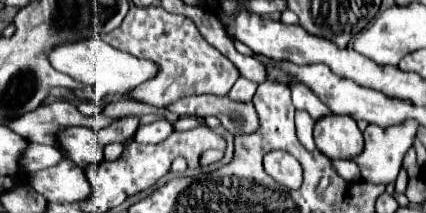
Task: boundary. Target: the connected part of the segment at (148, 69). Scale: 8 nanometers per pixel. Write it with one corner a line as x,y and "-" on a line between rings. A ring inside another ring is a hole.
90,37
90,39
84,39
84,41
60,45
60,47
50,51
48,59
50,59
50,63
56,71
62,71
62,73
70,75
74,81
82,83
84,87
94,89
98,95
103,95
103,98
104,95
110,95
110,97
128,99
130,93
136,87
140,87
140,83
146,83
148,79
154,79
156,71
160,71
156,67
156,63
152,63
150,59
132,57
132,55
104,43
100,37

